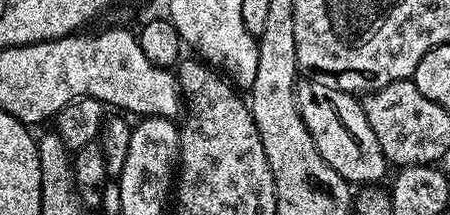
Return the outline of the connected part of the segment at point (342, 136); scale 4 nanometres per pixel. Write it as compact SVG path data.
M299 80L296 99L298 110L304 119L304 127L308 127L308 135L312 135L312 143L316 143L316 151L348 183L358 187L370 187L385 175L388 162L384 151L380 151L380 142L376 139L376 131L368 124L368 115L364 115L362 102L353 93L345 93L335 87L329 80Z

